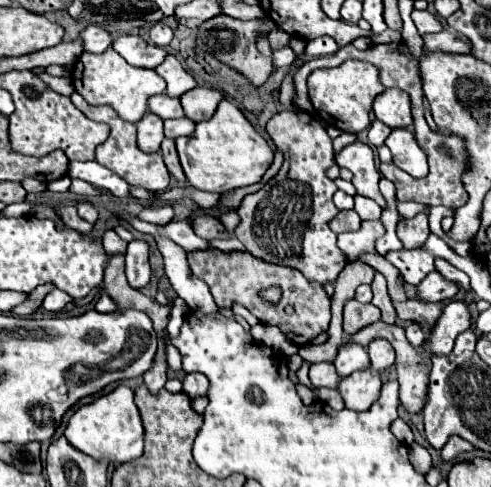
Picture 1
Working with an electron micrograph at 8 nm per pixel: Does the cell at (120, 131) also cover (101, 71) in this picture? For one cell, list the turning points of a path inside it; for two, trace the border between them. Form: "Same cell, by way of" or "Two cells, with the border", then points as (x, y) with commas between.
Two cells, with the border (76, 91), (89, 104), (92, 104), (93, 106), (112, 106), (115, 109), (115, 112), (123, 120), (126, 120), (127, 122), (136, 123)

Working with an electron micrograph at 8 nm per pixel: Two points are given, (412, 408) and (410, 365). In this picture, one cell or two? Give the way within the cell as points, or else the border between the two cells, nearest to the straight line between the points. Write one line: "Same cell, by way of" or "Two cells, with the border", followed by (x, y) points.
Same cell, by way of (410, 401)

